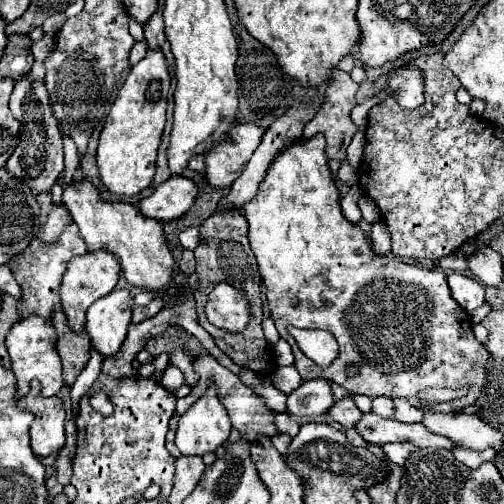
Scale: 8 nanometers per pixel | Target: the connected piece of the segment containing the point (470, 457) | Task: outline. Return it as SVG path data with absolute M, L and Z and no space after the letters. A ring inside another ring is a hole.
M453 449L455 459L459 459L463 465L475 469L485 461L493 461L495 459L495 449L487 449L487 451L463 451L463 449Z

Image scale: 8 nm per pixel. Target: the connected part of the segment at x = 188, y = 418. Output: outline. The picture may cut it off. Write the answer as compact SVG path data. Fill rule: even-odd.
M209 387L185 415L179 419L175 445L181 455L199 455L217 451L231 433L231 421L225 407L217 401L215 387Z

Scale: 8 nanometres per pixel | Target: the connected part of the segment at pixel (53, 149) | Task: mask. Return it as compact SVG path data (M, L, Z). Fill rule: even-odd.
M27 77L15 83L15 89L11 93L11 113L21 123L21 135L19 145L9 157L5 169L13 177L25 177L25 183L31 191L47 193L63 171L63 137L51 113L49 95L43 83L31 83L27 81Z

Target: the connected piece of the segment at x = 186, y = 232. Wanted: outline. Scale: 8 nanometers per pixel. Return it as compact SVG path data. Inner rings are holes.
M187 227L179 233L179 241L183 245L183 249L195 249L199 243L199 229L195 227Z

